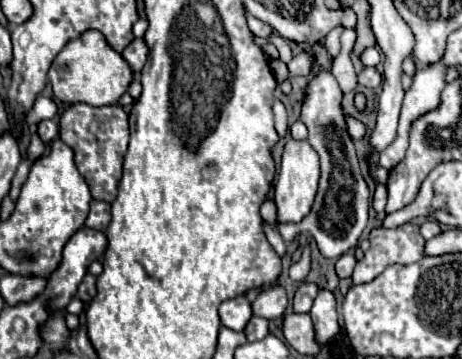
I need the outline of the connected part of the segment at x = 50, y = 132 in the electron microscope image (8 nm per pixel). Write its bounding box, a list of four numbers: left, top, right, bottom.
[37,121,59,145]

